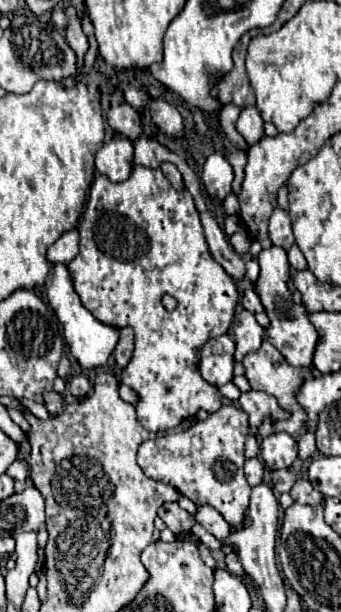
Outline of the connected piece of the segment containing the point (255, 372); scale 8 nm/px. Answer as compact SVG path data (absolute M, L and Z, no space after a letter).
M263 340L261 348L259 348L257 352L251 352L249 356L245 356L243 366L245 366L245 378L247 378L249 384L251 384L251 390L263 390L263 392L271 394L273 398L277 398L277 404L291 414L291 418L287 418L287 420L277 420L277 422L273 422L273 420L267 418L267 420L259 426L259 436L261 436L261 438L267 438L269 434L275 434L275 432L287 432L287 434L291 434L295 440L299 440L299 438L303 436L305 424L307 424L307 412L305 412L305 410L297 404L297 400L295 400L295 394L299 392L299 388L301 388L301 384L303 384L303 378L301 378L301 374L299 374L299 368L291 366L291 364L281 356L281 352L279 352L269 340Z

